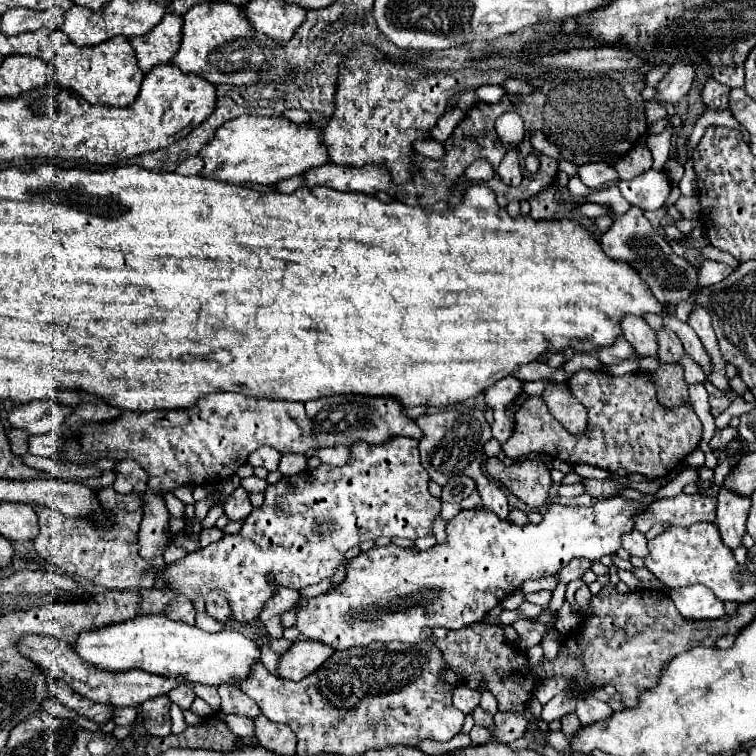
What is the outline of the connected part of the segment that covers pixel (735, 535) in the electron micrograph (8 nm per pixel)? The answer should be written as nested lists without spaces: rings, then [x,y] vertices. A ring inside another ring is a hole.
[[[729,488],[719,490],[719,504],[717,504],[717,528],[725,546],[731,550],[741,546],[741,538],[745,536],[745,522],[751,508],[751,498],[735,494]]]

